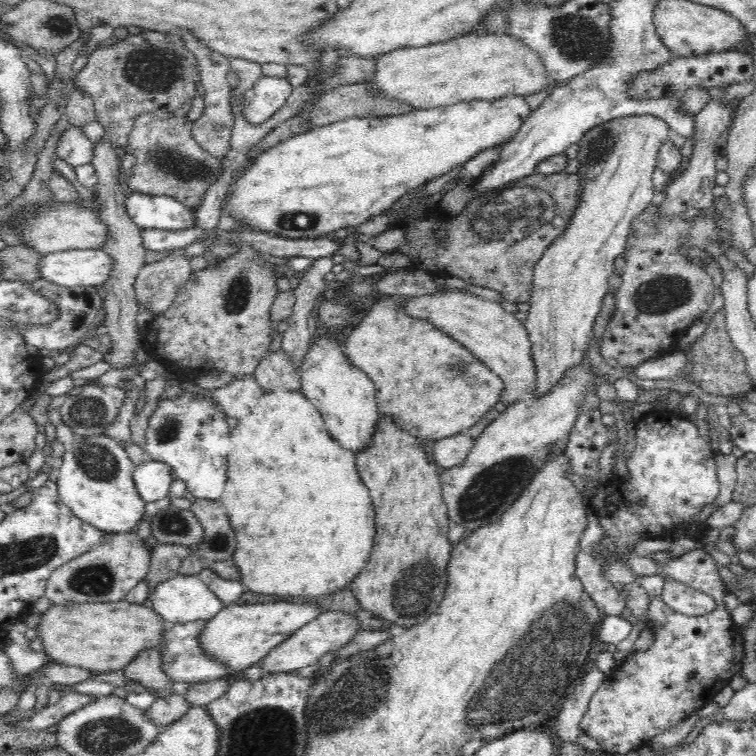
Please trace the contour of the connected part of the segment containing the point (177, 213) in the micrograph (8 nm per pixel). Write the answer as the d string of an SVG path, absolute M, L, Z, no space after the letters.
M131 193L125 196L124 204L130 219L142 229L178 232L197 225L189 208L170 196Z

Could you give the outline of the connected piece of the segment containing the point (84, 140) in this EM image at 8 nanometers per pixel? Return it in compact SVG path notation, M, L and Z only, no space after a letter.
M69 125L56 144L56 157L60 157L70 167L91 164L95 144L85 136L80 127Z

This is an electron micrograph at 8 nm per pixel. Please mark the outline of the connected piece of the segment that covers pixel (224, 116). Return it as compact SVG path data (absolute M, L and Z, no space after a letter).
M191 32L182 34L182 40L186 42L186 48L195 54L195 68L199 72L199 78L202 79L204 87L204 112L202 116L195 121L192 137L196 143L212 157L222 159L229 152L231 144L231 135L234 128L234 115L231 106L232 86L229 84L227 72L231 69L230 62L234 60L233 56L226 56L213 48L210 48L206 42L195 38Z

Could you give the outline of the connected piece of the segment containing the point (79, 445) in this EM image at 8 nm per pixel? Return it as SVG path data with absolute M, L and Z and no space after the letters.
M76 433L74 442L65 447L62 458L59 476L55 483L61 501L70 508L74 516L112 535L138 530L136 525L144 516L146 502L136 492L135 482L133 481L135 465L130 461L130 456L118 444L117 440L108 437L108 435L81 437Z

